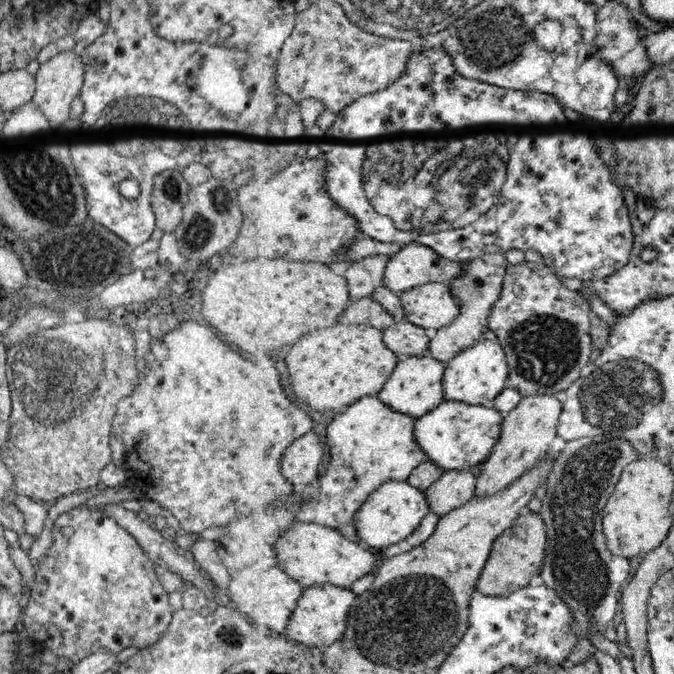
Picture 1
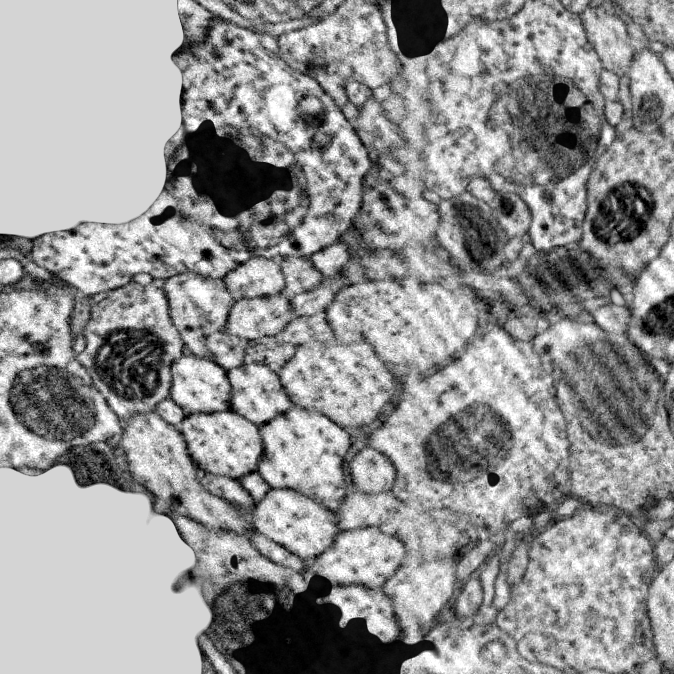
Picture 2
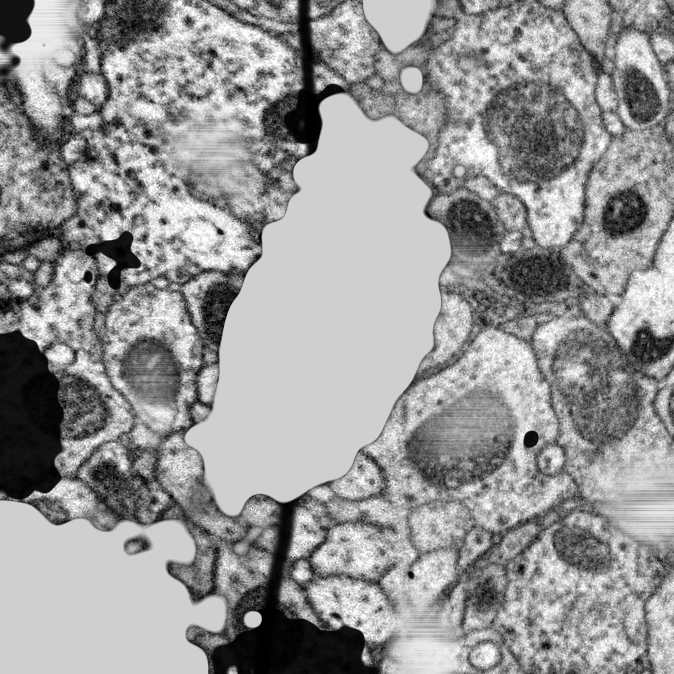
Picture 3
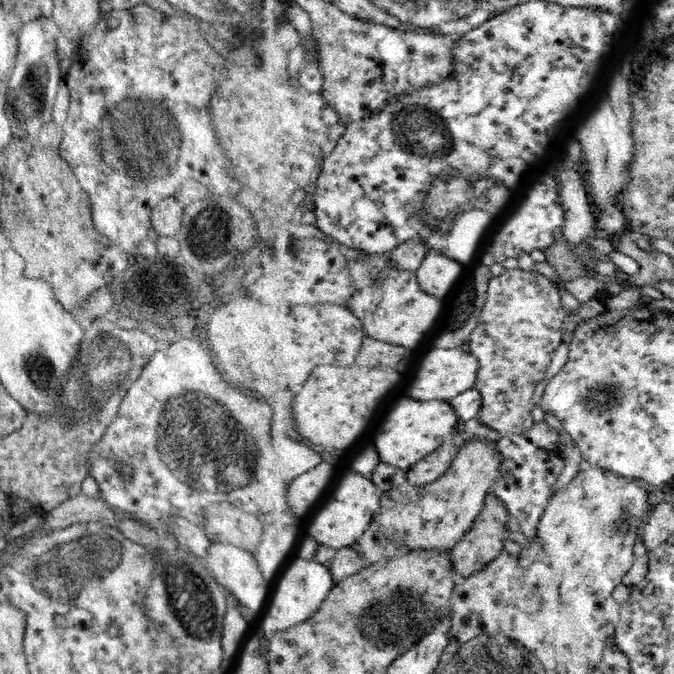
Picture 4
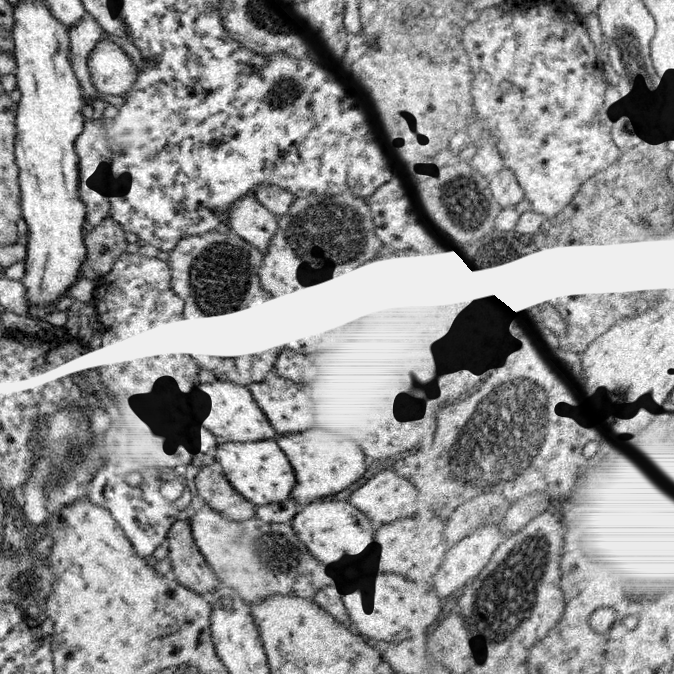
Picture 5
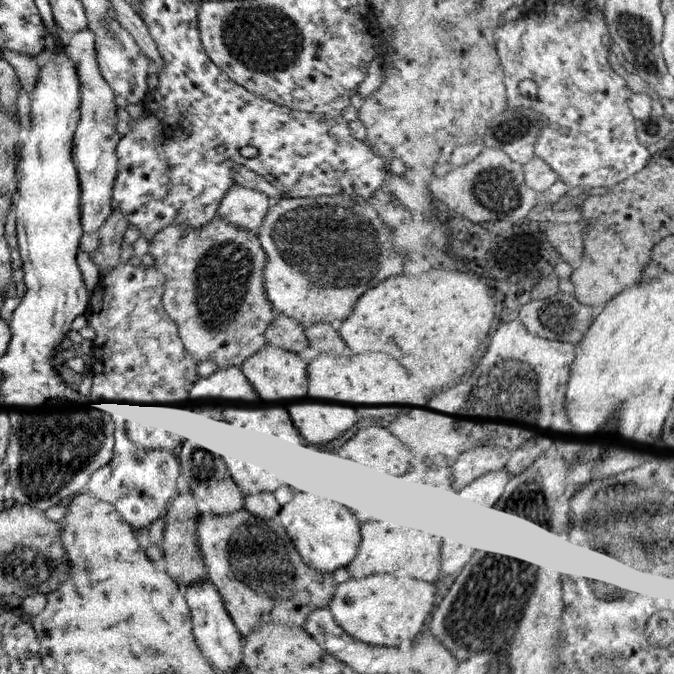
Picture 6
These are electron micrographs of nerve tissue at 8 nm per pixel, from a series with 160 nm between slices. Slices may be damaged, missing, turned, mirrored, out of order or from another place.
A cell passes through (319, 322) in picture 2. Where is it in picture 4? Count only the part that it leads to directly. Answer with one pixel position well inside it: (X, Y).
(374, 353)

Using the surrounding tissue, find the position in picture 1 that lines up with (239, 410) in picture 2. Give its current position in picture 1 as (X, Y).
(434, 400)

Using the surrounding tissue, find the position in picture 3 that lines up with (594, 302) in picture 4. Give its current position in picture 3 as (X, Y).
(77, 314)

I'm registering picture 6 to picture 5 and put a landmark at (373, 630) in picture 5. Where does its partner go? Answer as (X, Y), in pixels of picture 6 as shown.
(358, 643)

